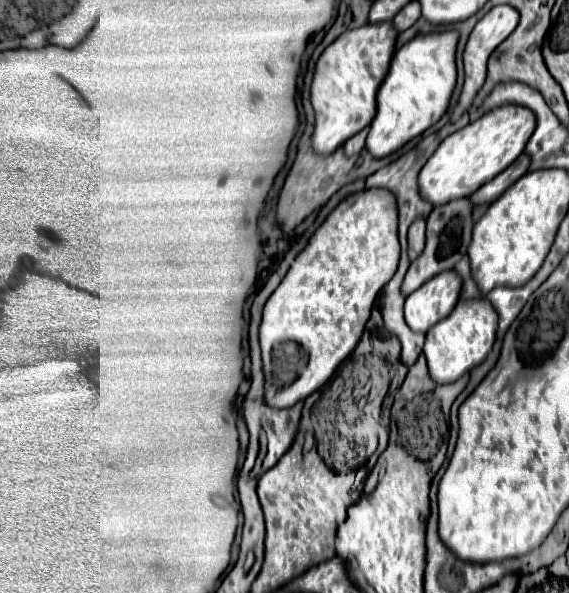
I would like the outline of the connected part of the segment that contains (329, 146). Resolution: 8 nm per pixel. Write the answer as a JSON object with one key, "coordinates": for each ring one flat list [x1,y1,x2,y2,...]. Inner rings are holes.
{"coordinates":[[391,21,365,25,355,31,345,31,339,35,323,57,319,57,315,67,315,77,311,85,311,103,315,109,315,131,313,131,313,151,319,155,329,155,341,147,349,137,367,127,375,117,375,95,379,81,373,77,373,71,387,73,389,61,395,51,397,31],[373,55,381,55,375,59],[373,61,381,61,379,69,371,69]]}

